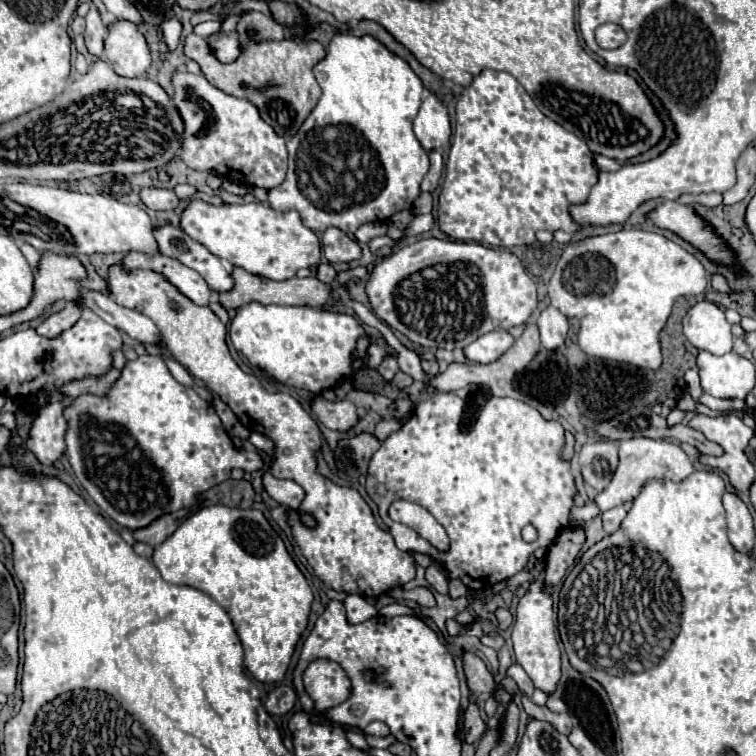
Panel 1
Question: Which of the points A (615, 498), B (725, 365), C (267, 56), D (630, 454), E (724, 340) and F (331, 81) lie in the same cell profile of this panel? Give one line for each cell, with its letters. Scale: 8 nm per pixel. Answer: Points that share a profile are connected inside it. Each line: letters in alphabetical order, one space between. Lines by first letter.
A D
B
C
E
F

